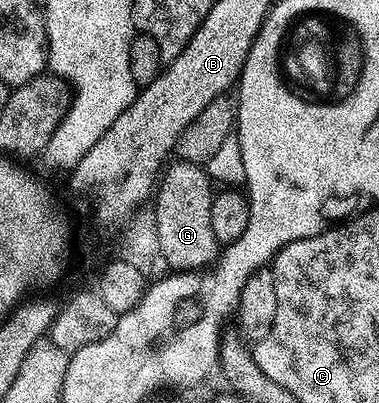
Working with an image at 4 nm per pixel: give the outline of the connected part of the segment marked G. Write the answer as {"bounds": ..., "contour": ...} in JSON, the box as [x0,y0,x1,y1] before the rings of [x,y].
{"bounds":[154,161,218,272],"contour":[[[172,161],[159,176],[154,191],[157,213],[156,246],[173,272],[198,271],[207,268],[218,254],[214,228],[210,225],[210,205],[214,184],[199,163]]]}

